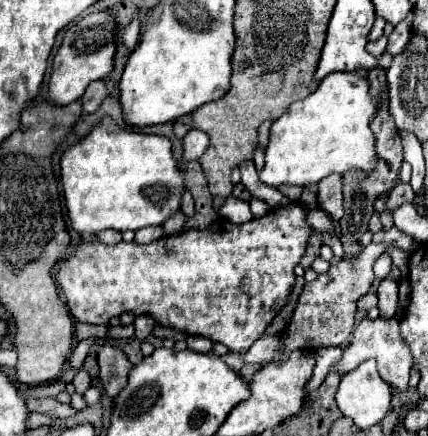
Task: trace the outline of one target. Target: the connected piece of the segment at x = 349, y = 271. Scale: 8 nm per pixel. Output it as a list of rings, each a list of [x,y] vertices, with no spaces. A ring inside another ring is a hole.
[[[394,226],[390,230],[380,230],[374,234],[372,244],[362,250],[358,260],[354,260],[354,262],[340,260],[340,262],[332,264],[326,274],[320,274],[314,282],[306,282],[306,286],[300,294],[300,302],[294,310],[294,316],[292,316],[286,332],[282,334],[282,342],[286,346],[282,360],[286,360],[286,356],[294,350],[318,350],[322,346],[342,346],[350,338],[350,334],[354,330],[356,302],[360,296],[364,296],[370,290],[370,286],[374,282],[372,266],[386,252],[386,248],[394,246],[394,244],[396,244],[396,248],[410,250],[412,238]]]

